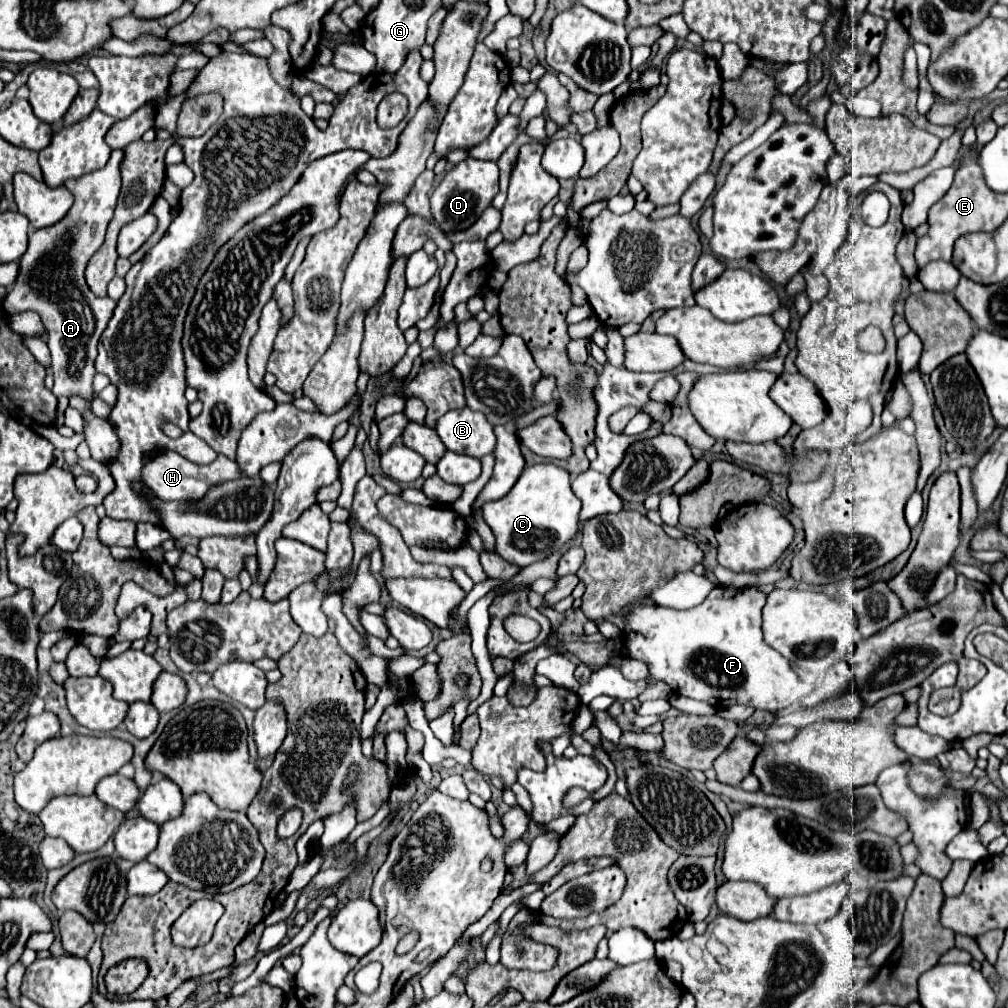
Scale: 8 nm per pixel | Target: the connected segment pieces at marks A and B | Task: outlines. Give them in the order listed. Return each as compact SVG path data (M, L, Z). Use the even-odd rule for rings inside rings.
M113 150L105 168L65 182L69 192L75 196L71 210L59 224L35 230L29 236L29 248L25 256L21 256L21 270L17 282L3 300L3 308L9 314L17 314L17 308L31 308L41 316L41 322L47 328L49 336L47 344L51 350L51 370L55 376L53 394L67 398L75 394L85 400L87 404L83 412L85 442L89 444L91 458L105 466L117 458L119 438L109 420L97 418L91 412L91 402L93 402L97 344L103 330L107 328L107 322L113 316L117 302L111 298L97 298L95 294L91 294L91 290L83 280L83 272L87 260L103 244L107 224L115 210L115 202L121 188L119 176L121 158L123 150Z
M467 406L443 414L435 424L435 432L445 448L457 454L481 458L485 454L491 454L495 448L493 426L487 424L487 418L483 414Z

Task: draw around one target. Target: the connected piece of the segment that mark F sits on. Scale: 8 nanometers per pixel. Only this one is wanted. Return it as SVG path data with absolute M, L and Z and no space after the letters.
M715 586L715 590L709 592L709 596L695 608L689 610L673 610L673 608L663 608L655 604L639 604L635 606L627 616L625 616L625 630L623 630L623 640L625 640L625 658L631 660L641 660L649 668L649 676L645 680L631 682L623 678L621 670L617 664L607 664L601 670L595 670L589 678L587 684L581 684L577 696L581 704L589 704L593 698L605 694L615 700L633 700L637 698L649 684L661 680L665 682L673 692L693 698L693 700L703 700L711 704L713 708L721 710L731 704L745 704L753 706L759 710L769 710L777 712L793 702L801 700L815 688L815 678L811 672L795 668L787 658L783 658L779 652L775 652L771 646L765 644L763 634L761 634L761 610L767 602L767 594L757 590L755 586L747 588L727 588L727 586Z

